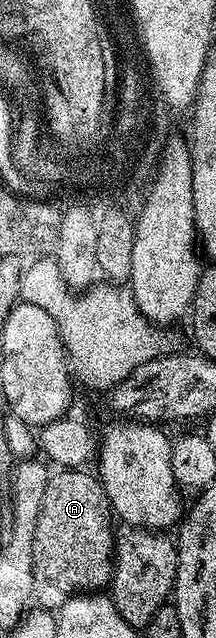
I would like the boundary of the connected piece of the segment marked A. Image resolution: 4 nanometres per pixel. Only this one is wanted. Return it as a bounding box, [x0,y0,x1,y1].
[34,469,114,609]

